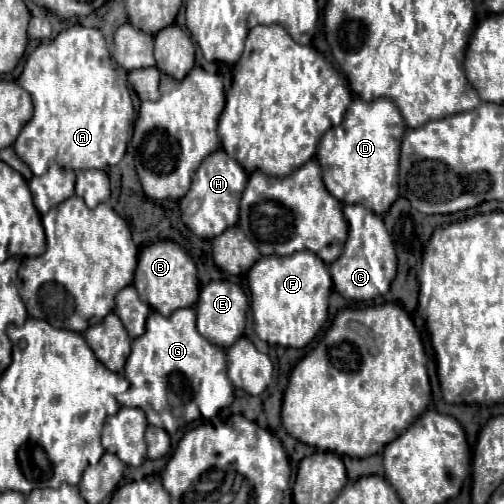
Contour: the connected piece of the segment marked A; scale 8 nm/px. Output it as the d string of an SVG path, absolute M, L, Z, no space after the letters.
M80 24L70 26L68 30L60 32L54 40L40 42L40 46L26 58L18 84L26 92L30 92L32 104L34 104L34 116L20 130L20 136L14 142L14 150L36 174L28 185L35 207L41 214L45 214L54 207L50 206L48 192L40 180L44 176L42 174L48 170L48 164L56 160L58 166L70 168L70 170L82 170L82 168L102 170L106 166L118 164L126 154L128 132L134 122L134 106L130 98L122 98L122 90L118 86L118 76L116 76L116 66L110 58L102 32L98 28L84 28Z

